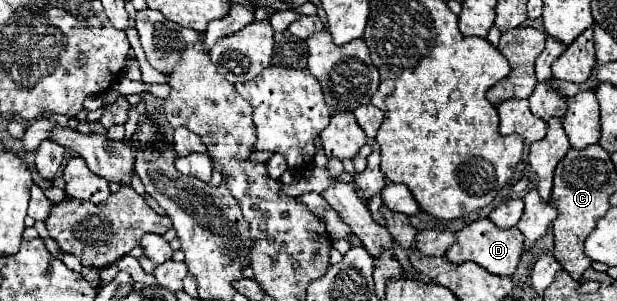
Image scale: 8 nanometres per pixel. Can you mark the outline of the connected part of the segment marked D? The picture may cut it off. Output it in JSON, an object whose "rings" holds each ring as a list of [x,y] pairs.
{"rings":[[[478,219],[470,225],[466,225],[464,229],[456,231],[456,243],[448,247],[444,257],[452,265],[460,265],[464,261],[474,261],[476,265],[480,265],[488,273],[512,275],[516,271],[520,255],[522,255],[522,241],[524,241],[524,235],[520,235],[520,231],[516,227],[500,229],[490,219]]]}

